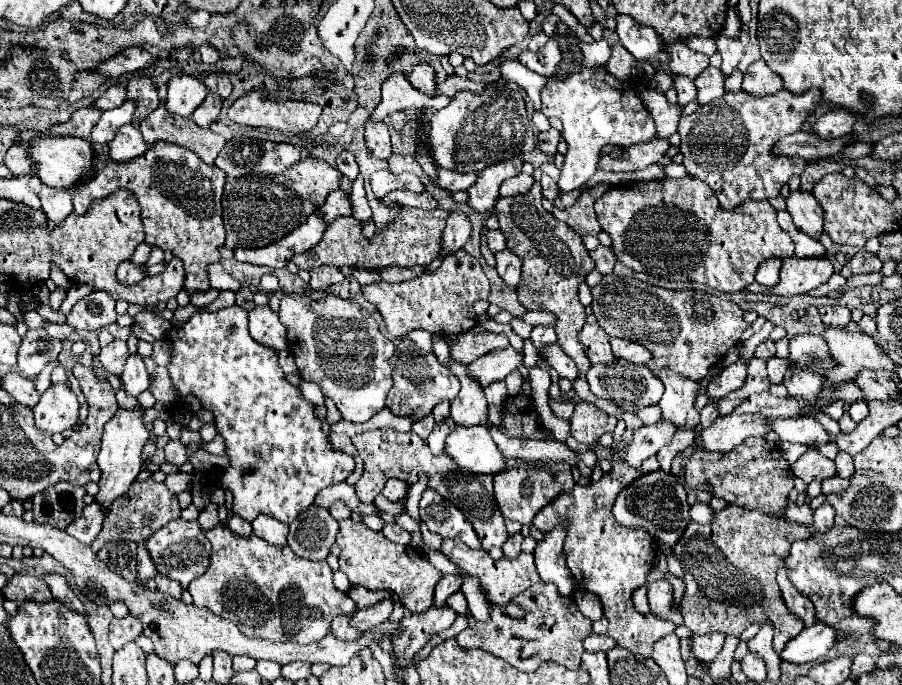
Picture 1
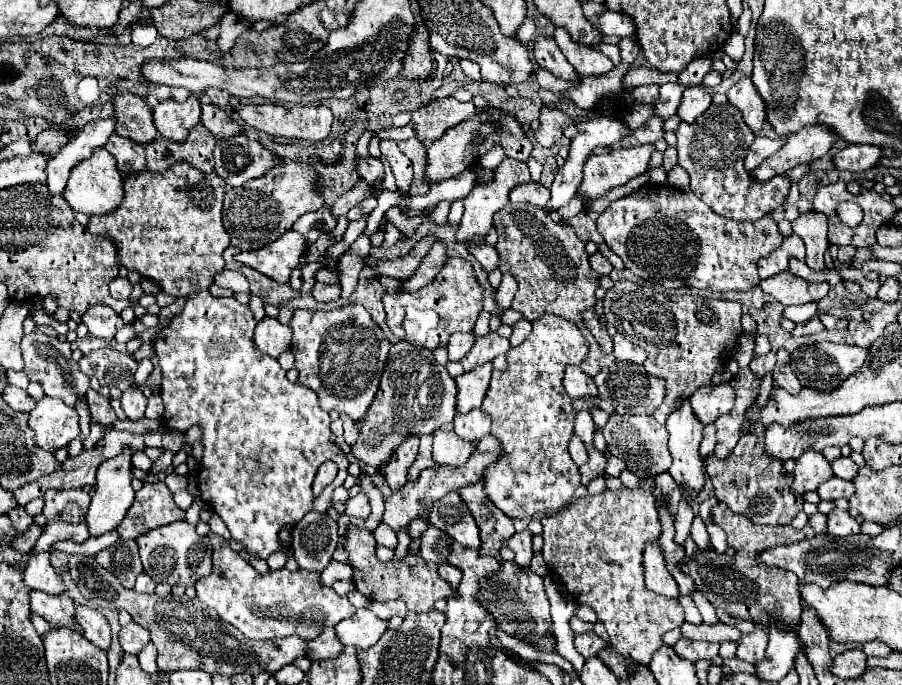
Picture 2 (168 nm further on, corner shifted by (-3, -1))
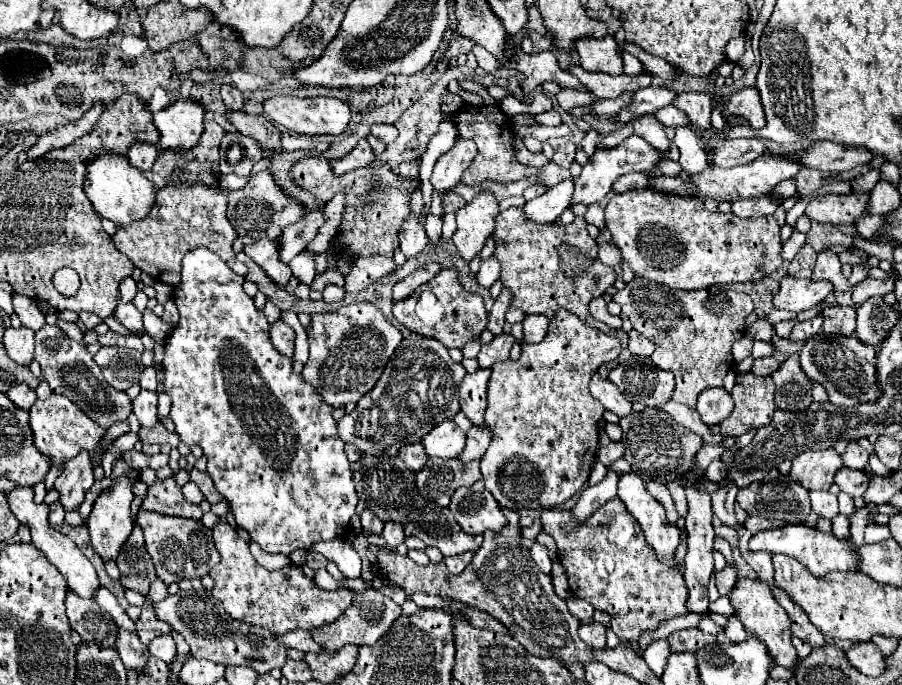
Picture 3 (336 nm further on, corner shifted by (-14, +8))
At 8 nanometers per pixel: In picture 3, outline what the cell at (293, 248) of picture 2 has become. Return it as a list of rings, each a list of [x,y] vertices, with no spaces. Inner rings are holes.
[[[257,240],[251,246],[245,246],[243,252],[277,284],[277,288],[285,288],[291,278],[291,268],[279,260],[279,242],[277,240]]]

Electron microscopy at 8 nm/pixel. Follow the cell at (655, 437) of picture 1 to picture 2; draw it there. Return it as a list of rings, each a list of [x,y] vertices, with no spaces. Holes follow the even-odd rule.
[[[612,455],[612,457],[608,459],[606,469],[604,469],[604,477],[618,477],[624,469],[626,469],[626,461],[624,461],[622,457]]]

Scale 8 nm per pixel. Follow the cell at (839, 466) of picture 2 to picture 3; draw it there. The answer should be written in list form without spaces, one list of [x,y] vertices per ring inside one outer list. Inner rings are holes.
[[[849,442],[847,450],[841,454],[843,462],[847,468],[855,468],[855,470],[863,470],[863,466],[867,464],[869,460],[869,452],[865,448],[861,448],[857,442]]]

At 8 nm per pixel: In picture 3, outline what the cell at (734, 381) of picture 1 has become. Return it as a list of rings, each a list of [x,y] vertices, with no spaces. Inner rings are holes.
[[[707,388],[707,392],[699,394],[697,412],[707,426],[715,426],[721,420],[725,420],[731,414],[731,408],[733,408],[731,394],[723,388]]]

